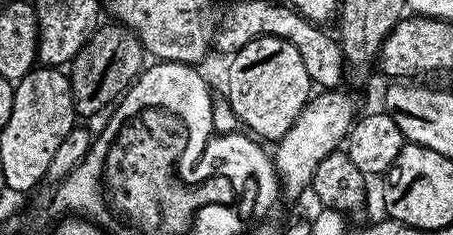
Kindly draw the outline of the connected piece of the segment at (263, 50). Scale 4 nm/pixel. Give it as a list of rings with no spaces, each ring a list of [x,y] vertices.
[[[259,36],[233,53],[229,60],[225,95],[233,112],[259,139],[271,142],[281,140],[303,112],[303,106],[311,99],[314,88],[300,50],[278,36]]]

